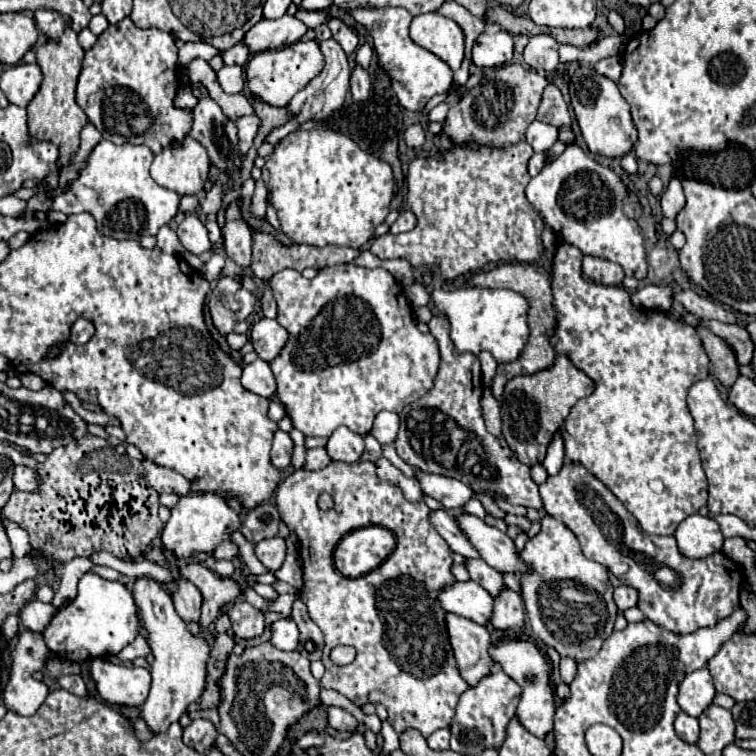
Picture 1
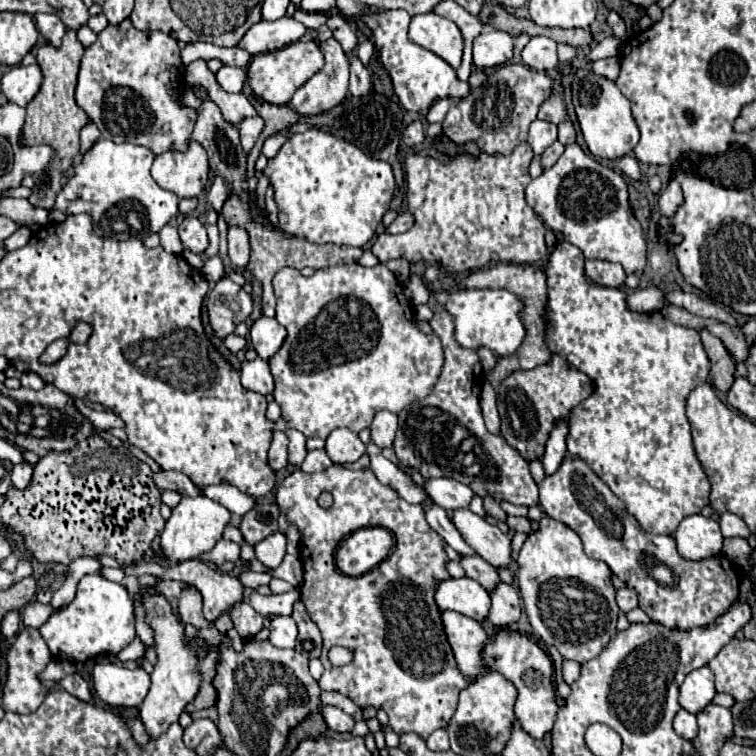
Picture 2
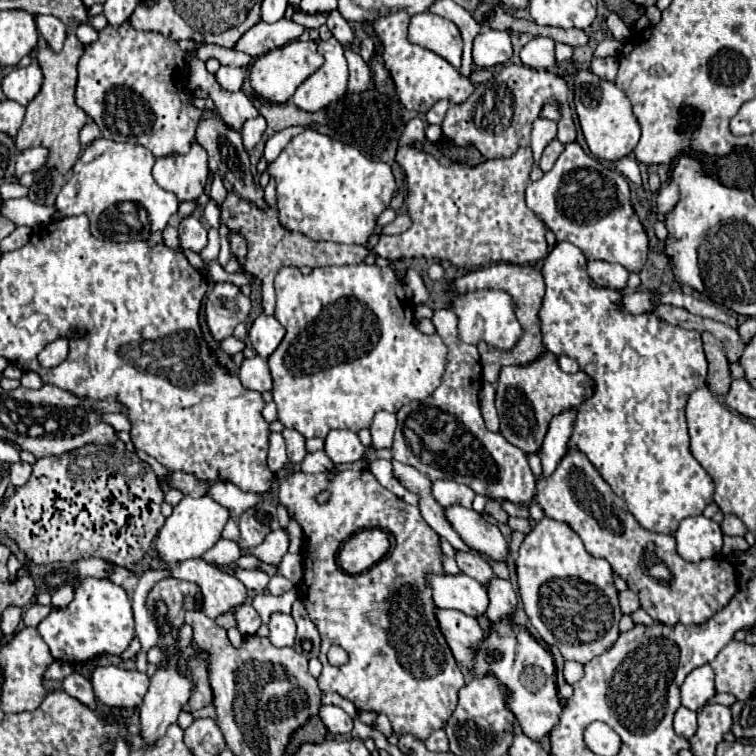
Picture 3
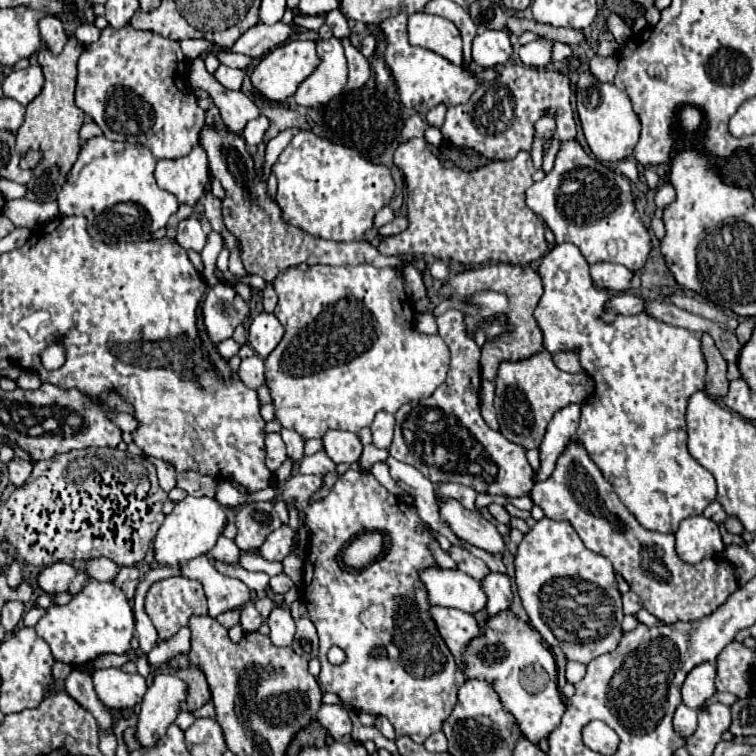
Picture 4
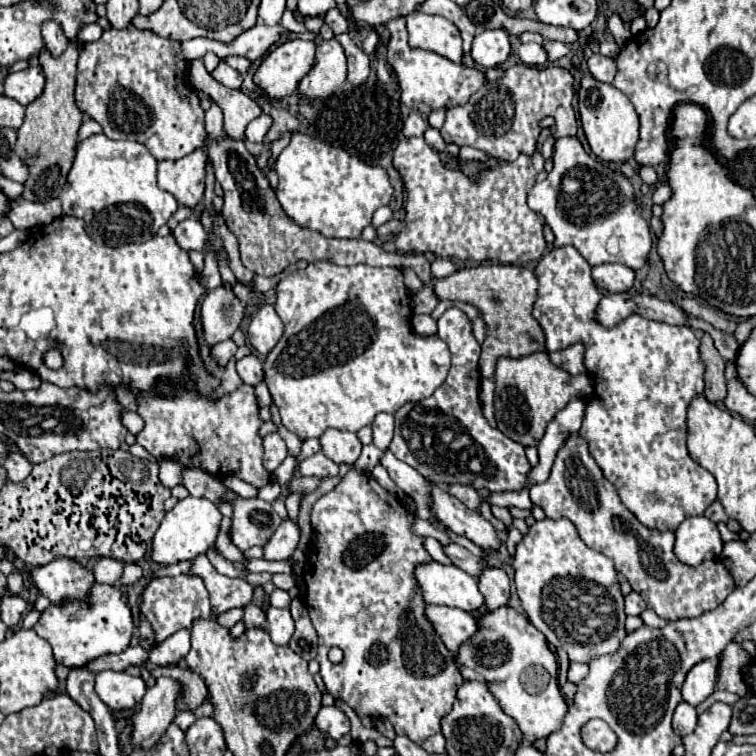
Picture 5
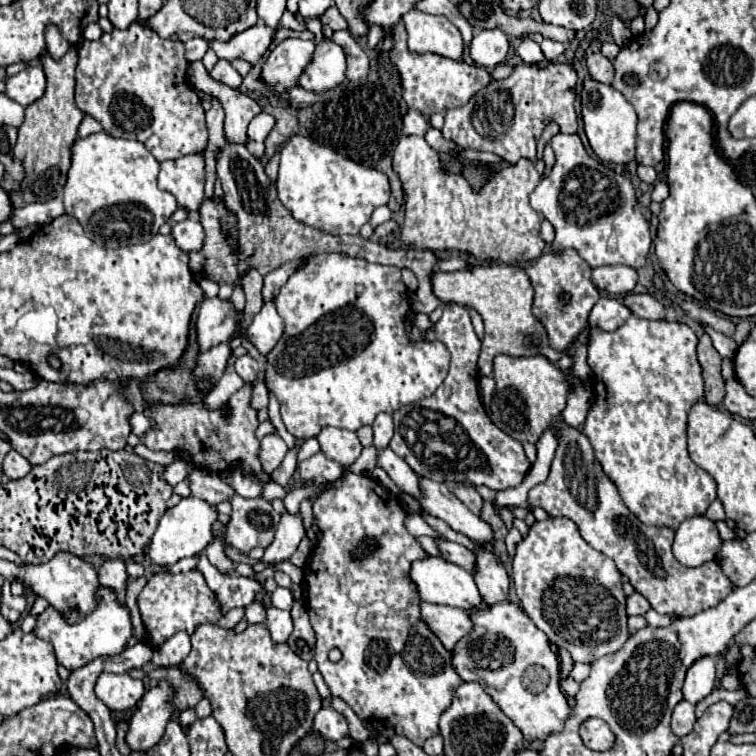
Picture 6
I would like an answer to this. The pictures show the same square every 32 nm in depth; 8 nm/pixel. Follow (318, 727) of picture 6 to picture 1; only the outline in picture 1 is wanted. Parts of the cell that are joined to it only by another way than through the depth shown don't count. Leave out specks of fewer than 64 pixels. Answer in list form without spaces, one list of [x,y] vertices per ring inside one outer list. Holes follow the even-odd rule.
[[[328,706],[326,708],[326,714],[328,714],[328,726],[338,730],[338,732],[352,732],[356,728],[356,718],[348,712],[344,712],[342,708],[334,708],[334,706]]]

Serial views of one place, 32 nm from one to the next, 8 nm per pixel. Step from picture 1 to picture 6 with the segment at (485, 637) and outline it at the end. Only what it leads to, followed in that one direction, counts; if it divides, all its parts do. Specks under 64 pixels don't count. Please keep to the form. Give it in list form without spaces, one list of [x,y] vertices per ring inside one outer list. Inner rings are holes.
[[[422,602],[420,618],[428,624],[428,628],[432,628],[432,632],[448,650],[454,650],[454,644],[472,630],[470,614],[452,606],[438,606],[438,604]]]

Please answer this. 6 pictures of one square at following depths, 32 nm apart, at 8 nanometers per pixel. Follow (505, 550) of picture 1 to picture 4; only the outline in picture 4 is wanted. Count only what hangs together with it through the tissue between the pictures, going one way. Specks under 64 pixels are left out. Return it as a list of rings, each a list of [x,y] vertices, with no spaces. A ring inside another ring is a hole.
[[[436,498],[438,508],[440,508],[440,518],[444,524],[452,528],[452,532],[458,538],[468,540],[470,544],[488,550],[492,554],[502,554],[504,550],[504,540],[498,534],[496,526],[490,524],[478,510],[468,510],[464,508],[458,500],[440,500]]]

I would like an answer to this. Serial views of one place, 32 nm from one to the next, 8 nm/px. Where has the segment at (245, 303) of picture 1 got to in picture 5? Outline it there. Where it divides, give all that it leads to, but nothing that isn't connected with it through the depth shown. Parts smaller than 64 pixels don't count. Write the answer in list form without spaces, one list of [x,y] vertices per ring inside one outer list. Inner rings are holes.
[[[222,288],[210,292],[200,306],[200,324],[206,346],[214,346],[232,338],[244,314],[246,308],[240,308],[232,292],[224,292]]]

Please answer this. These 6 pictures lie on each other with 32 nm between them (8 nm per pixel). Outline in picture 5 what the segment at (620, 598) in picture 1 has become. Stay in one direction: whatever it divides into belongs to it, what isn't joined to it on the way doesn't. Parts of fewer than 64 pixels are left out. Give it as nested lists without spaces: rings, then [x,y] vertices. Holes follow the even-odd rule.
[[[630,592],[630,594],[626,596],[626,614],[638,616],[638,614],[644,612],[644,610],[646,610],[646,602],[642,600],[642,596],[636,594],[636,592]]]

